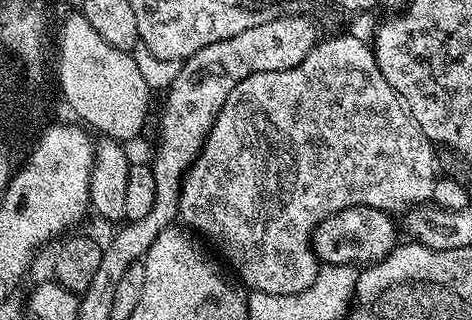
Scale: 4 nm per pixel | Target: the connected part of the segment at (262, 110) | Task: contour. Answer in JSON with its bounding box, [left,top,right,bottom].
[177,34,439,294]

